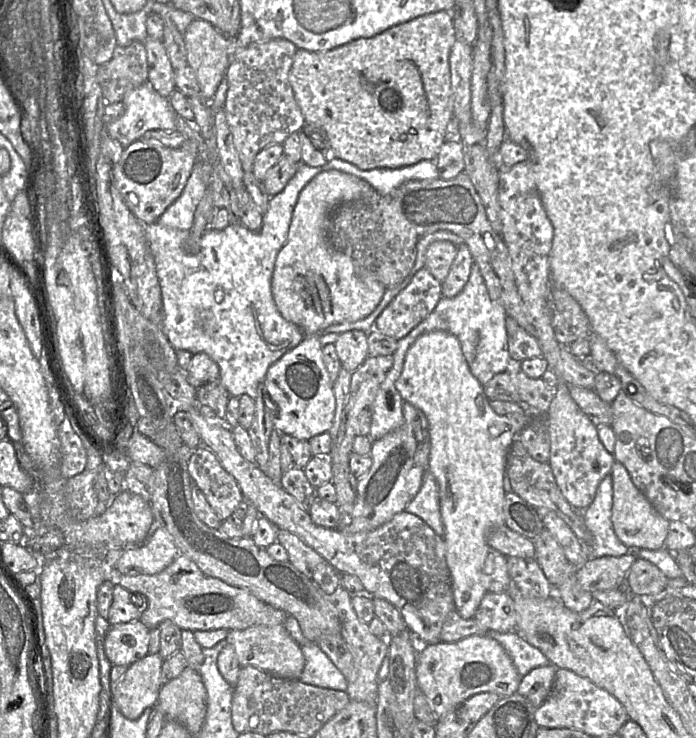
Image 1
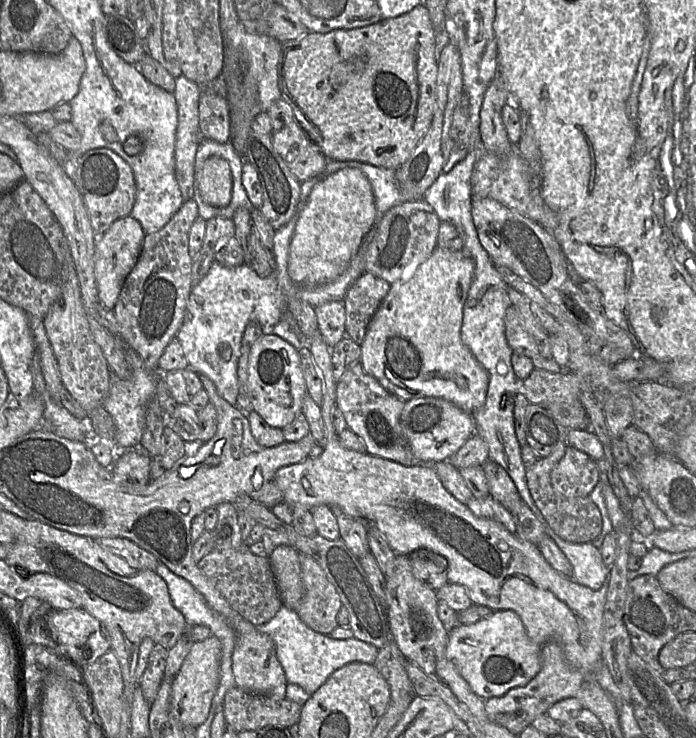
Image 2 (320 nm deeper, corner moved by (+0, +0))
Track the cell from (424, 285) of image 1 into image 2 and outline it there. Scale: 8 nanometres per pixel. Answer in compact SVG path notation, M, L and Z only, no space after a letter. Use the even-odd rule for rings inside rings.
M365 272L348 289L343 299L346 336L358 345L364 341L368 325L390 287L384 279Z

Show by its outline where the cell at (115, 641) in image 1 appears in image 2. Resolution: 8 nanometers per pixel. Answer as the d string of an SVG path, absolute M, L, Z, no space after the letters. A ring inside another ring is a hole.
M82 608L51 610L44 625L59 652L79 667L94 663L110 651L101 622Z

